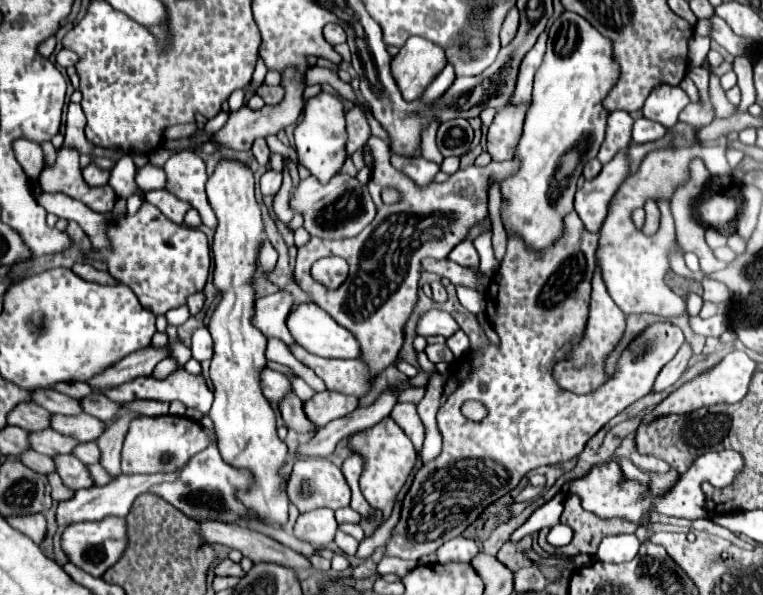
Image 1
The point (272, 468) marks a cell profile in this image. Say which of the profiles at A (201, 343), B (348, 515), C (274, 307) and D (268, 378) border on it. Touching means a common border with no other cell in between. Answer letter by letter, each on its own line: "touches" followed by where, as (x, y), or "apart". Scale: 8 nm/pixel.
A: touches (212, 342)
B: apart
C: touches (254, 324)
D: touches (261, 389)

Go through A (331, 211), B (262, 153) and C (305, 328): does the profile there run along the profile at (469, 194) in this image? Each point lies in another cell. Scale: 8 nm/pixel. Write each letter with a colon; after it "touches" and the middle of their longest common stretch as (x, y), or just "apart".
A: touches (352, 236)
B: apart
C: touches (341, 326)

